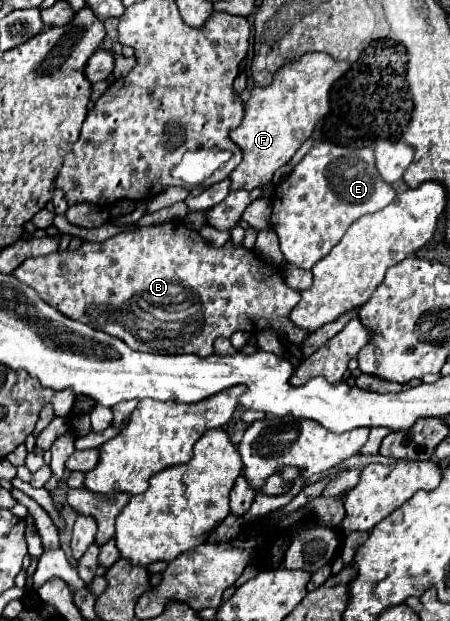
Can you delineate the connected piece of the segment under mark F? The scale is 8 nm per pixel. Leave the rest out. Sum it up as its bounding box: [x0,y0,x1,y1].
[229,53,347,191]

